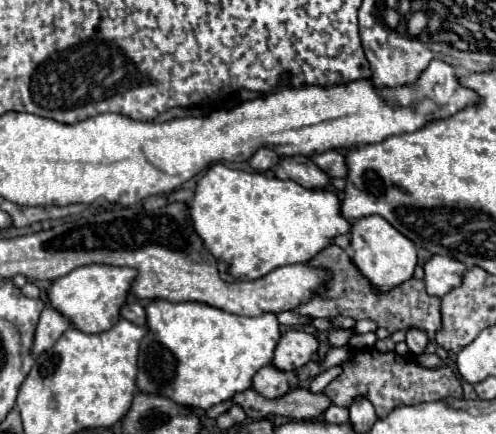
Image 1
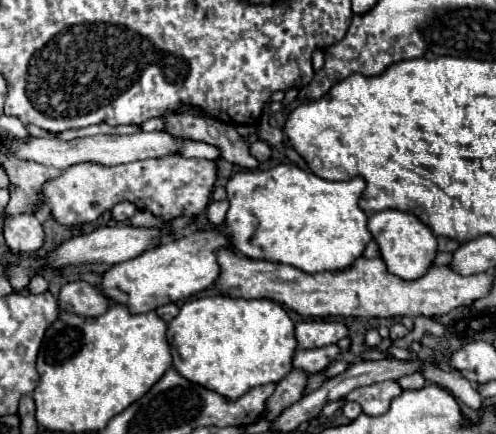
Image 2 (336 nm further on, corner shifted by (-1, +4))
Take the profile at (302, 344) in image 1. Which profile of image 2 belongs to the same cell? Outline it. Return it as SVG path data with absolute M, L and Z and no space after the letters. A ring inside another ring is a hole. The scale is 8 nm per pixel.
M300 321L296 323L296 339L302 349L326 347L348 335L348 327L336 321Z

